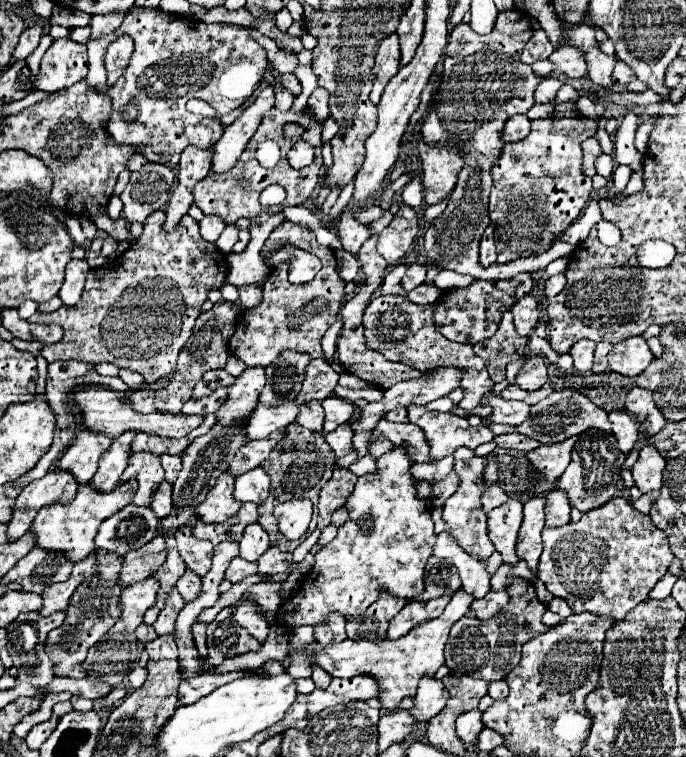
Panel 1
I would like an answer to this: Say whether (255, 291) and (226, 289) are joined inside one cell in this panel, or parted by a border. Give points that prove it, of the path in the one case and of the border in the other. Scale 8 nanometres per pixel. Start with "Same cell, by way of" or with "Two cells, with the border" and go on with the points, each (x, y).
Two cells, with the border (237, 287), (237, 290), (239, 291), (239, 298), (242, 306), (242, 311)

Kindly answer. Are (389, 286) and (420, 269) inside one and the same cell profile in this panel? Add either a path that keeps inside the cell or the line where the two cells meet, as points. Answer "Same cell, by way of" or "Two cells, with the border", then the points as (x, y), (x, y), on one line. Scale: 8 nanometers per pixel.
Two cells, with the border (406, 293), (405, 289), (402, 287), (402, 281), (405, 277), (405, 274), (407, 273), (408, 266)

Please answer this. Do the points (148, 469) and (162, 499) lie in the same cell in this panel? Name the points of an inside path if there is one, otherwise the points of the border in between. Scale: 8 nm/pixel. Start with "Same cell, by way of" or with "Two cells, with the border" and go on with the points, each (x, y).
Two cells, with the border (149, 507), (151, 505), (153, 494), (156, 492), (156, 489), (160, 486), (160, 483), (164, 481)

